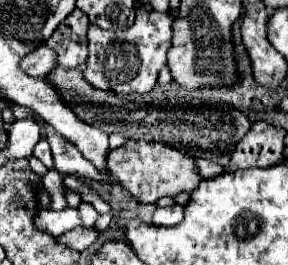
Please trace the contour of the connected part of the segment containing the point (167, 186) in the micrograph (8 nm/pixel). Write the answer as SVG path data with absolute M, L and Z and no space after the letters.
M129 140L121 148L109 150L107 167L111 176L115 176L129 192L143 204L153 204L161 196L179 196L183 192L191 194L203 176L197 170L197 158L189 156L173 146L161 142Z

